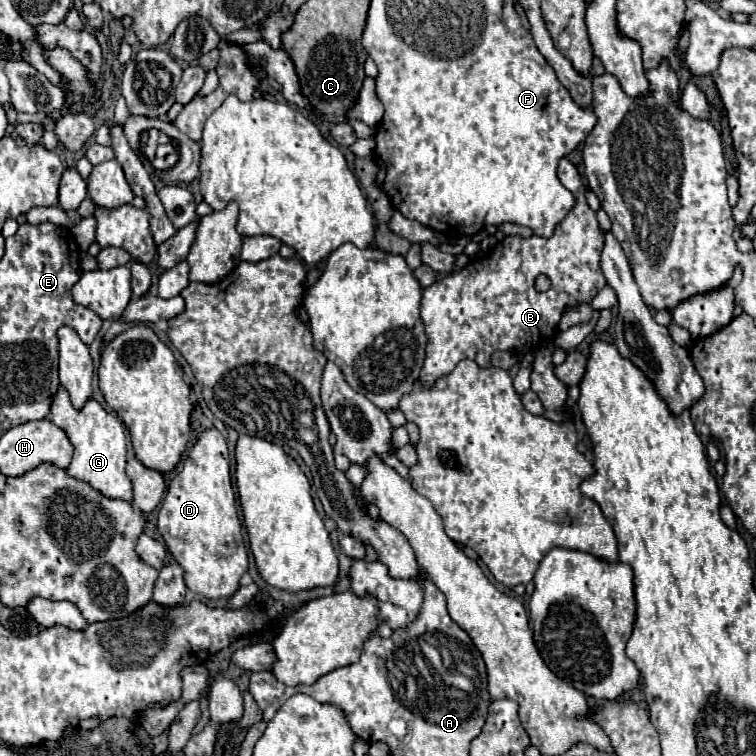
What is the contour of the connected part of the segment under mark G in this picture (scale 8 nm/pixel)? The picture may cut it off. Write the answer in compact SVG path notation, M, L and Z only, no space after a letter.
M60 388L54 396L50 420L60 426L74 446L74 458L68 466L68 476L90 484L94 490L112 500L126 500L132 504L132 484L124 472L126 466L126 434L124 424L116 414L106 412L96 400L88 400L82 410L74 410L68 392Z

